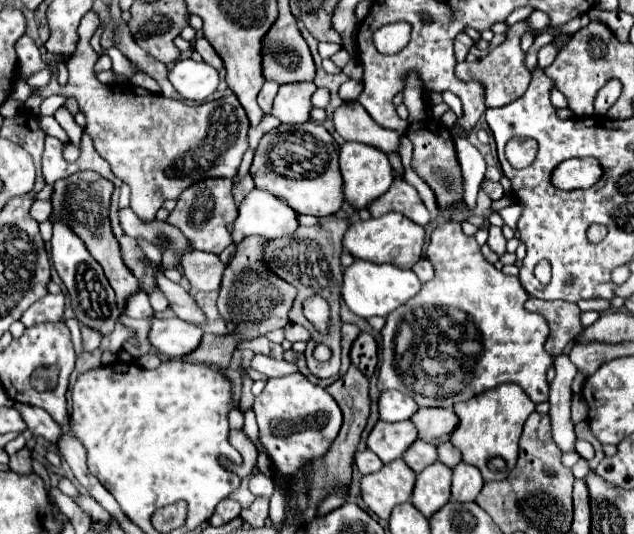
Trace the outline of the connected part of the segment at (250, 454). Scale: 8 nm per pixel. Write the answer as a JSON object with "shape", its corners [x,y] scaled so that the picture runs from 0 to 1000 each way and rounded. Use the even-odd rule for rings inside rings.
{"shape":[[[363,807],[363,830],[369,833],[369,841],[382,852],[382,871],[372,878],[372,890],[379,897],[385,893],[394,893],[401,875],[404,875],[404,856],[407,856],[407,845],[404,837],[394,830],[394,822],[385,815],[385,807]]]}

